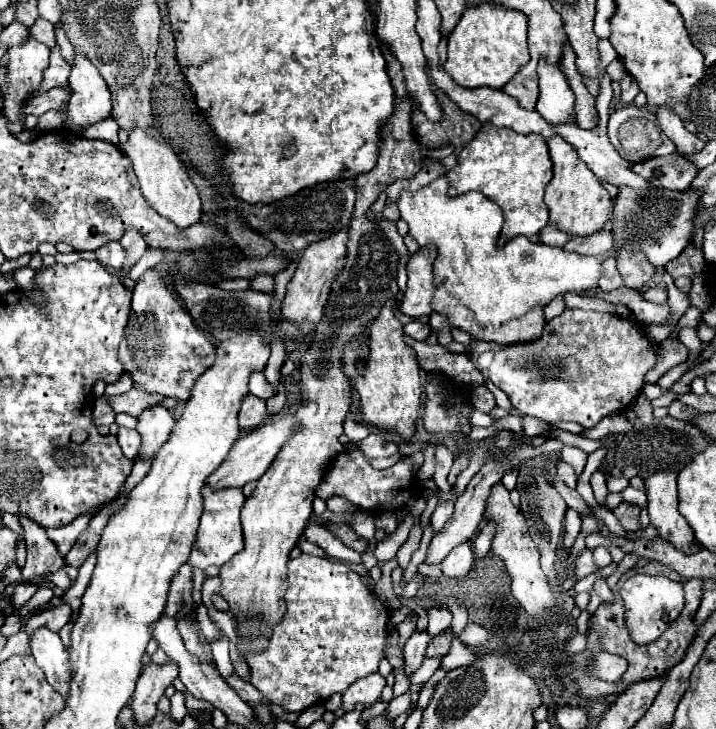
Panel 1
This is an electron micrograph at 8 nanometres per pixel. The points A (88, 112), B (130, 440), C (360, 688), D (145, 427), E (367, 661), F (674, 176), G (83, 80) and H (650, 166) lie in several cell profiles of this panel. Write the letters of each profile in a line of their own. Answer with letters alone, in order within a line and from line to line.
A G
B
C
D
E
F H

